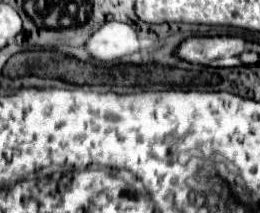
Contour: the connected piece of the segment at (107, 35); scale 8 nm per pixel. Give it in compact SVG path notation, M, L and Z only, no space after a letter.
M109 21L101 25L83 45L83 49L97 61L113 61L121 59L139 49L137 31L119 21Z

